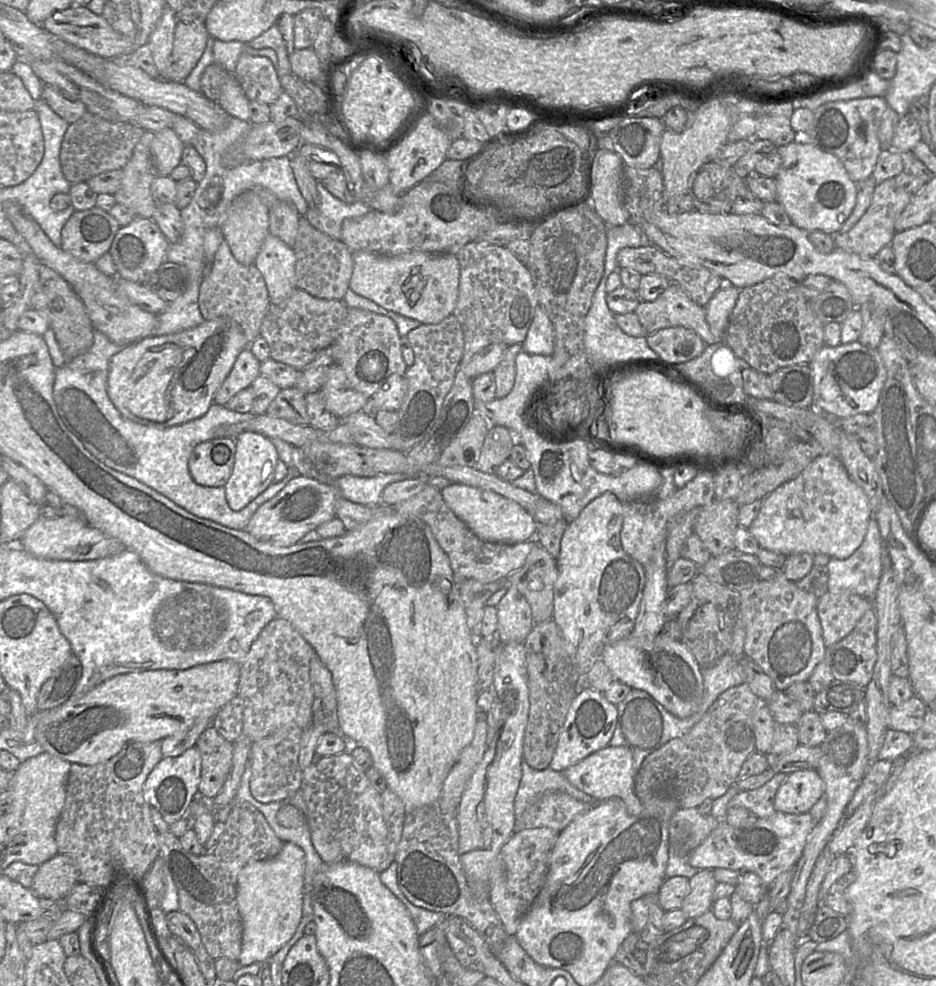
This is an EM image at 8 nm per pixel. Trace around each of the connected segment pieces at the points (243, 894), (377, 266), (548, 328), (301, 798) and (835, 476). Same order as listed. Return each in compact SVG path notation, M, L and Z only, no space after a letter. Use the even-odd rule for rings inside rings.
M284 842L274 857L250 862L240 870L236 884L236 900L242 922L242 950L238 959L240 965L264 964L292 938L302 918L305 869L303 850L294 843Z
M360 250L352 253L353 272L349 288L356 294L368 298L379 306L401 314L423 324L435 324L450 316L457 304L460 265L453 254L433 254L413 251L399 255L381 255Z
M539 305L522 342L522 350L532 355L551 355L554 348L554 327L547 314Z
M348 751L322 757L317 763L312 763L302 770L301 785L295 797L296 807L306 817L313 846L324 863L350 861L372 868L379 874L392 864L394 854L389 831L383 818L381 793L357 767Z
M833 454L816 457L799 475L787 481L762 499L760 511L747 528L763 549L785 556L809 553L825 554L831 558L846 559L862 544L873 513L869 499L848 474L845 466Z

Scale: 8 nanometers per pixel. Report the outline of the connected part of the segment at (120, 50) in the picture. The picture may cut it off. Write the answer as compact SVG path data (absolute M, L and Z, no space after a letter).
M70 6L65 10L55 11L41 25L63 40L104 58L125 57L137 48L135 42L120 35L102 15L93 13L86 6Z

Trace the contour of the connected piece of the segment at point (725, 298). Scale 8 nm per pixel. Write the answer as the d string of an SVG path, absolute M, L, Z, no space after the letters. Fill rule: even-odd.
M735 286L721 287L705 305L707 323L712 334L719 341L724 339L739 292L740 289Z

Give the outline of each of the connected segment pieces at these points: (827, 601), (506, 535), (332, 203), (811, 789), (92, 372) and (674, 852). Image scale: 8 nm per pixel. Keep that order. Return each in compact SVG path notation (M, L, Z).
M828 592L821 596L817 613L824 645L829 647L845 638L870 607L870 599L852 592Z
M451 483L441 490L446 505L480 539L514 544L535 540L538 523L524 507L498 493L476 486Z
M317 182L319 204L308 207L305 218L317 230L330 237L341 239L341 226L345 219L364 216L371 209L362 201L347 204L333 196L320 182Z
M805 769L787 775L774 798L776 812L804 814L816 804L825 784L816 769Z
M48 329L42 337L56 368L53 398L66 427L103 464L137 479L191 514L228 528L245 529L262 504L278 494L290 480L302 475L298 468L304 457L302 447L295 447L257 430L247 430L263 434L272 441L279 459L288 466L288 474L282 481L271 483L243 509L232 510L227 503L224 487L205 487L197 484L190 475L188 462L198 444L225 437L219 436L220 427L249 422L253 417L251 413L239 413L214 403L203 416L181 426L156 428L134 423L121 415L107 393L110 360L125 346L112 342L105 334L94 329L94 341L90 349L66 362L54 332Z
M697 807L678 808L668 827L668 862L665 877L690 879L699 869L688 862L690 854L710 835L722 820L702 814Z

